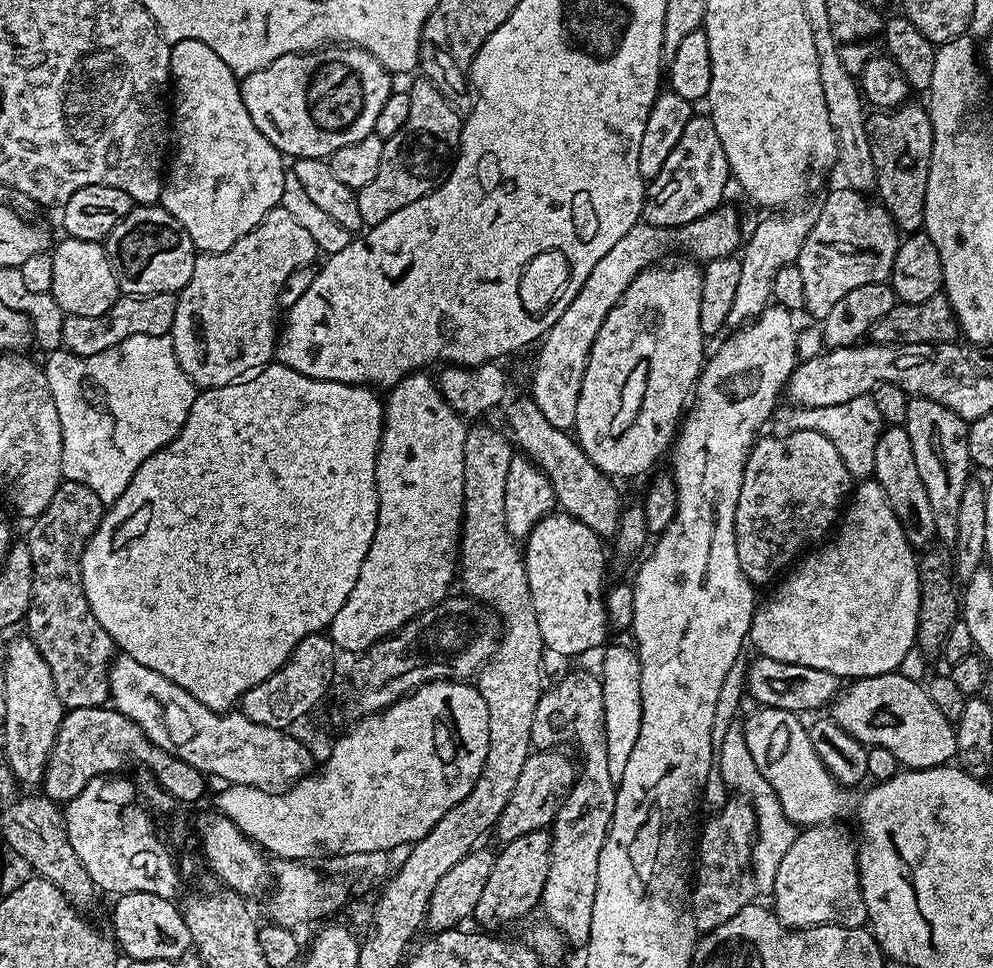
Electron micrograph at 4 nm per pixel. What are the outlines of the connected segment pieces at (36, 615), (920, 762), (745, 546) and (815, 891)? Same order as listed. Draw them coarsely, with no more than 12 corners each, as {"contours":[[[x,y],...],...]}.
{"contours":[[[61,479],[26,537],[26,632],[68,710],[110,700],[80,565],[106,505]],[[899,671],[861,676],[830,718],[905,769],[956,755],[953,721]],[[761,435],[734,510],[738,566],[771,585],[841,519],[838,446]],[[805,827],[770,904],[785,928],[863,928],[857,845]]]}

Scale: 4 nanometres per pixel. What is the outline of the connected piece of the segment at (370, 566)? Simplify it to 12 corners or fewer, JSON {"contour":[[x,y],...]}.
{"contour":[[386,396],[378,526],[330,635],[363,654],[458,572],[465,417]]}

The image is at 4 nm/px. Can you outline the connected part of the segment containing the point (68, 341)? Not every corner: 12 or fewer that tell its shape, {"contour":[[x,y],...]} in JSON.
{"contour":[[175,292],[121,294],[106,314],[65,315],[63,351],[102,354],[167,336]]}

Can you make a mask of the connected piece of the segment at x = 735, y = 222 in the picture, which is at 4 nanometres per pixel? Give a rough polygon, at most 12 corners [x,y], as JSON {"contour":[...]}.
{"contour":[[728,207],[675,230],[643,222],[590,270],[542,337],[530,399],[575,425],[586,362],[626,286],[671,248],[741,247]]}

